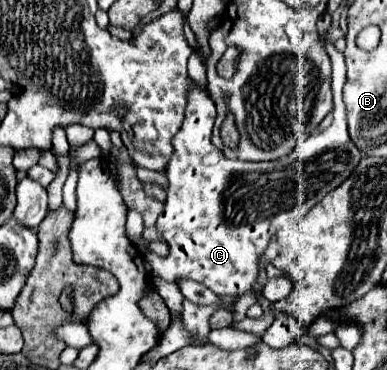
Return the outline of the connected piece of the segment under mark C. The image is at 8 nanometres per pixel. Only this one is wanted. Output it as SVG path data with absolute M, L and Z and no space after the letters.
M325 44L325 48L333 64L333 124L319 134L311 134L305 142L299 142L291 154L279 160L243 162L227 158L217 146L211 144L213 122L217 116L215 104L199 88L193 88L193 98L189 98L185 122L177 132L177 138L173 138L175 152L165 170L169 178L169 192L163 212L157 218L157 230L159 236L169 244L169 254L165 258L149 254L149 258L145 260L149 276L161 276L169 282L175 282L177 278L191 278L205 284L219 296L239 298L243 294L253 294L253 284L261 268L259 260L267 250L267 242L271 240L271 236L279 232L287 222L305 216L315 206L315 202L325 198L333 188L337 188L341 182L345 182L345 178L349 178L349 174L361 160L361 152L347 134L347 118L343 104L345 60L333 44Z

